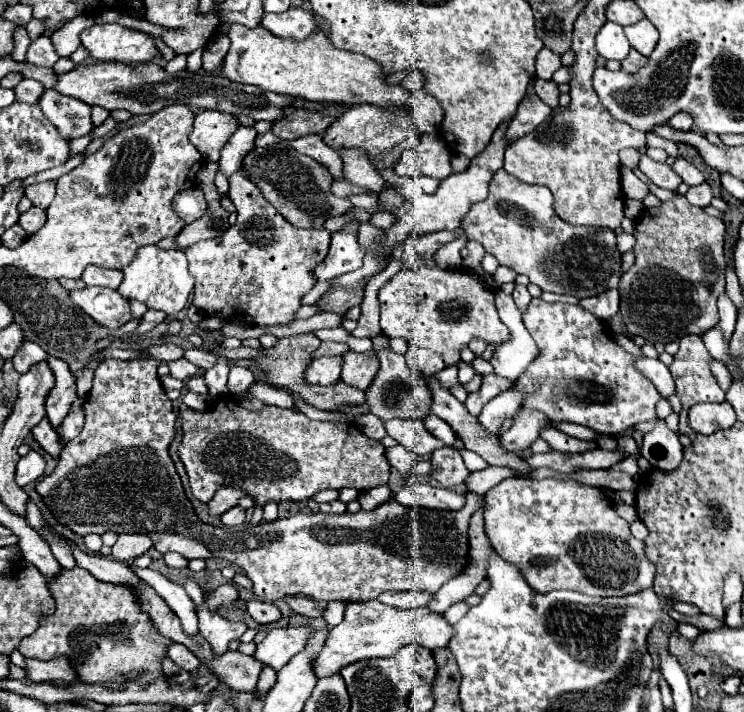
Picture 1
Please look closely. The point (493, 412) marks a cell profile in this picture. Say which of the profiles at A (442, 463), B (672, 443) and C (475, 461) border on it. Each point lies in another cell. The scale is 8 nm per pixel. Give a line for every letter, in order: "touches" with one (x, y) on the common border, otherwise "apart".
A: apart
B: apart
C: apart

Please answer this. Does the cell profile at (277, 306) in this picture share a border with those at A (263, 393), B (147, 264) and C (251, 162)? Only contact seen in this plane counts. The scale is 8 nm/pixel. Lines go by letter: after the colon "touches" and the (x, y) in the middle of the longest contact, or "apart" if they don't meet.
A: apart
B: touches (188, 270)
C: touches (273, 205)

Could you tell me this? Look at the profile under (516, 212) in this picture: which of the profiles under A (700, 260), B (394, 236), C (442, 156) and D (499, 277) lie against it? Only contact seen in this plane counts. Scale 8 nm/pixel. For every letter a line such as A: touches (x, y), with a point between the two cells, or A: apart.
A: touches (619, 280)
B: touches (482, 199)
C: apart
D: touches (509, 267)

